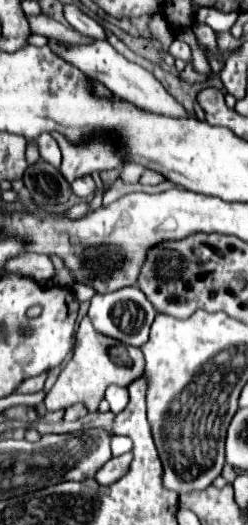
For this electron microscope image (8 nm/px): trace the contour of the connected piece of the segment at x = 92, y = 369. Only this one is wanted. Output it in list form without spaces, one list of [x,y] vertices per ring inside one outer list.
[[[85,315],[77,329],[77,343],[73,349],[73,357],[63,367],[53,389],[45,397],[45,411],[51,413],[51,411],[67,409],[75,403],[83,403],[89,411],[97,411],[97,405],[103,399],[105,389],[109,385],[115,383],[119,387],[127,387],[133,379],[141,377],[143,369],[145,369],[145,359],[143,359],[143,353],[139,347],[129,347],[111,337],[97,333],[93,329],[93,323]]]

